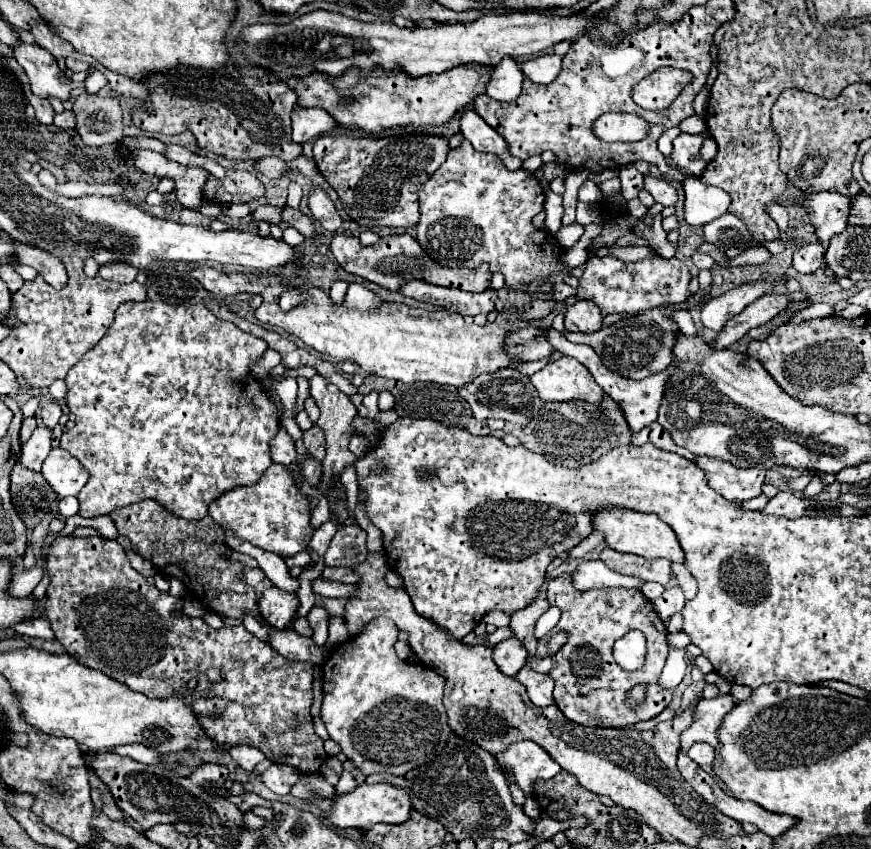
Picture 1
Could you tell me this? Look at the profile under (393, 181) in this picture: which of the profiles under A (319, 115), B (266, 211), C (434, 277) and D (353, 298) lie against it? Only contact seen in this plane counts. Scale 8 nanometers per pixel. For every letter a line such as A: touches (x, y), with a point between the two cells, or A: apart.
A: touches (321, 135)
B: apart
C: touches (401, 229)
D: apart

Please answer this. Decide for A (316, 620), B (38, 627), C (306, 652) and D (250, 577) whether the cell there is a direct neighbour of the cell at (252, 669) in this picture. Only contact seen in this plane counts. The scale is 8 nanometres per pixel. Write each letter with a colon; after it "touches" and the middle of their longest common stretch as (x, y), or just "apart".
A: apart
B: touches (50, 625)
C: touches (288, 658)
D: apart

